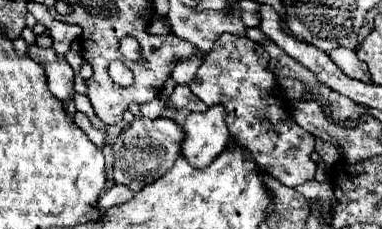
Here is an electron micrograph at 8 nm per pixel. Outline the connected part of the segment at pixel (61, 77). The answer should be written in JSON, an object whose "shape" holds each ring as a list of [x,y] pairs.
{"shape":[[[37,45],[27,47],[27,53],[33,61],[43,65],[51,93],[57,99],[67,101],[73,95],[73,77],[75,77],[69,63],[65,59],[59,59],[53,49],[43,49]]]}

